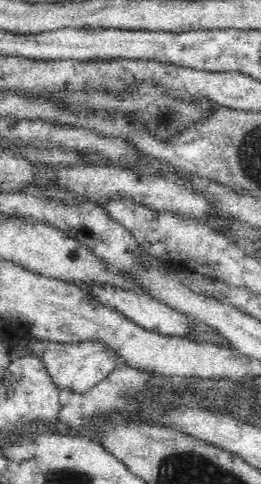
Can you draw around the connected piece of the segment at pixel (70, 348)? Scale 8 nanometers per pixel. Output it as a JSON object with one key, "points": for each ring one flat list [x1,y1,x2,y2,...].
{"points":[[88,339,88,341,74,341,74,343,47,342,42,356,46,369,49,370,53,381,57,382,57,386,62,390,75,391,77,397,88,394,88,391,94,388,99,381,108,377,118,363,119,353,107,347,107,343,99,339]]}

